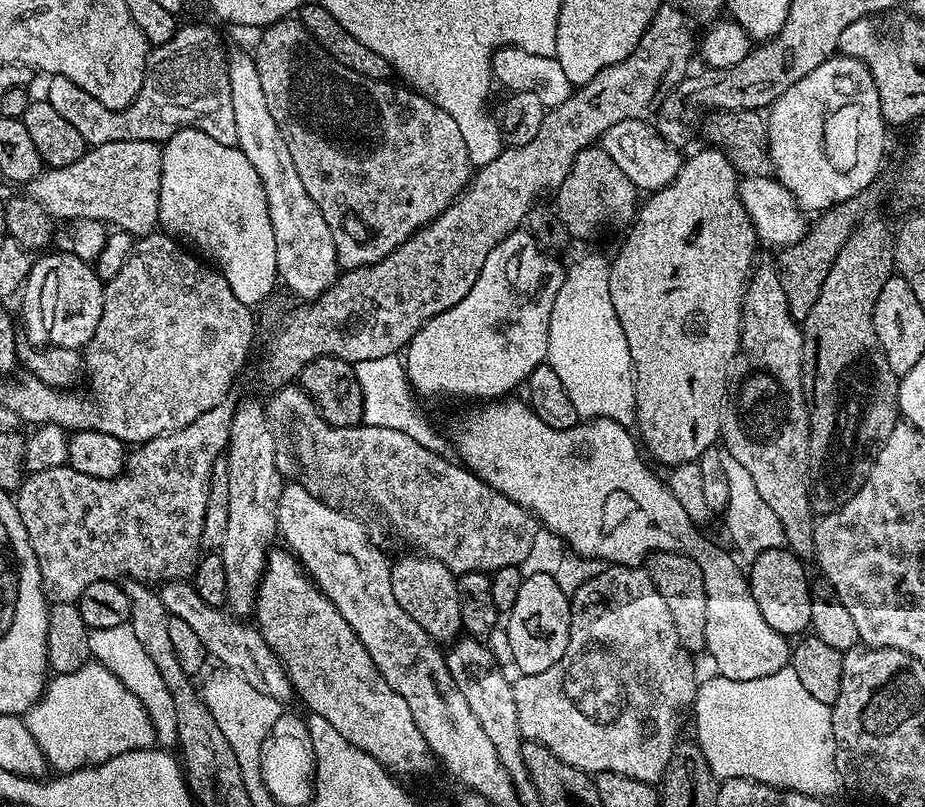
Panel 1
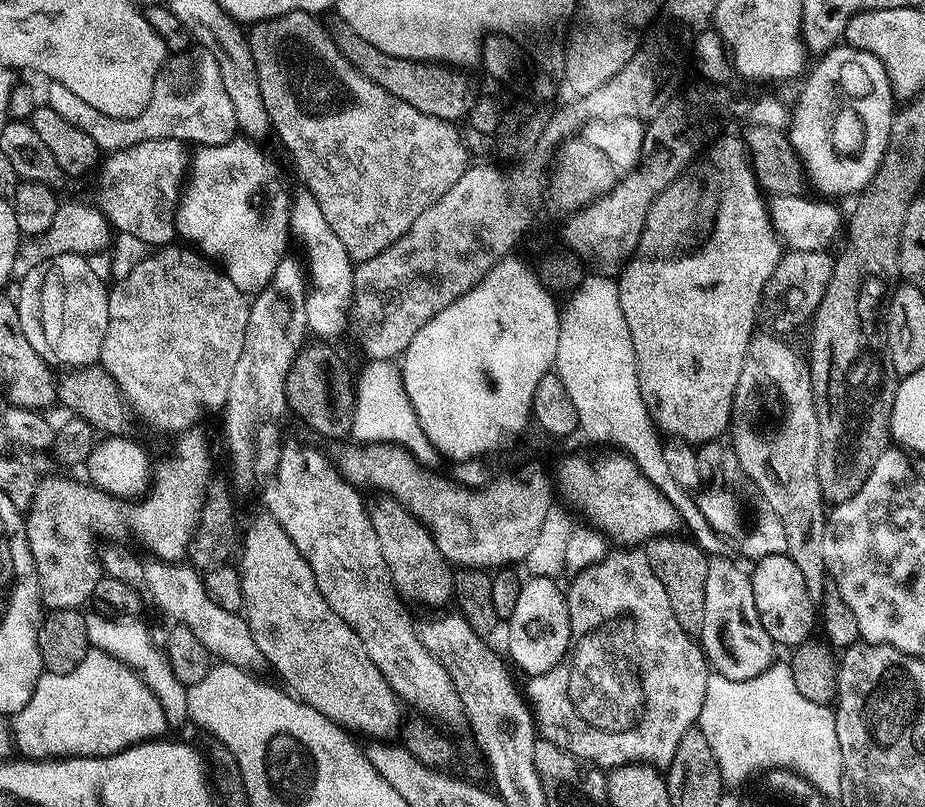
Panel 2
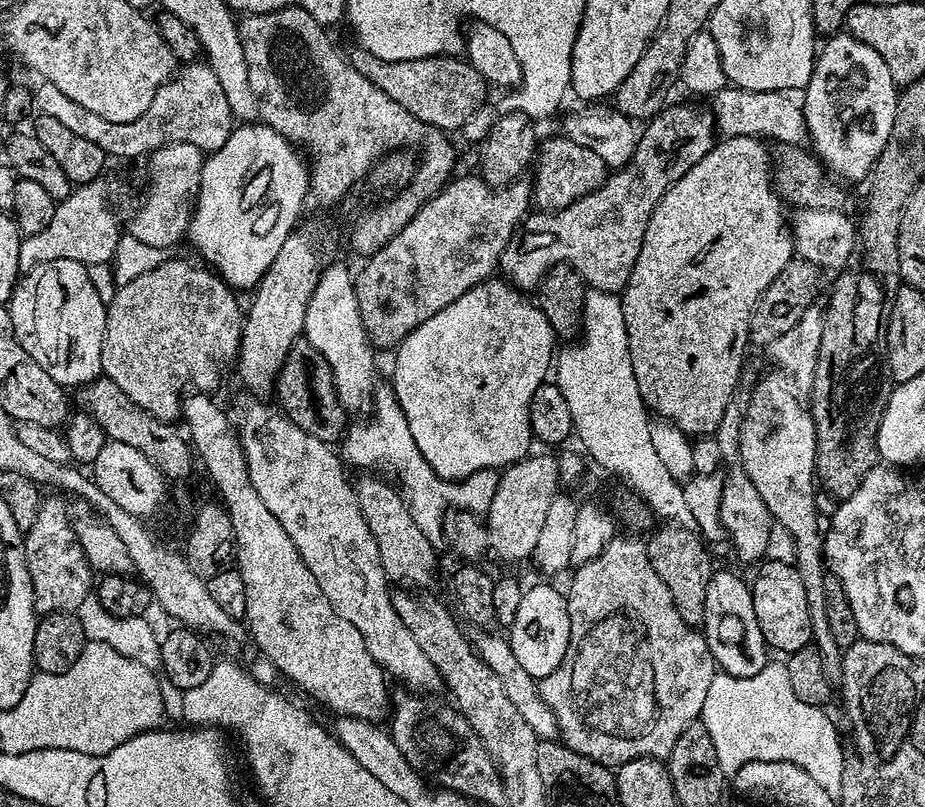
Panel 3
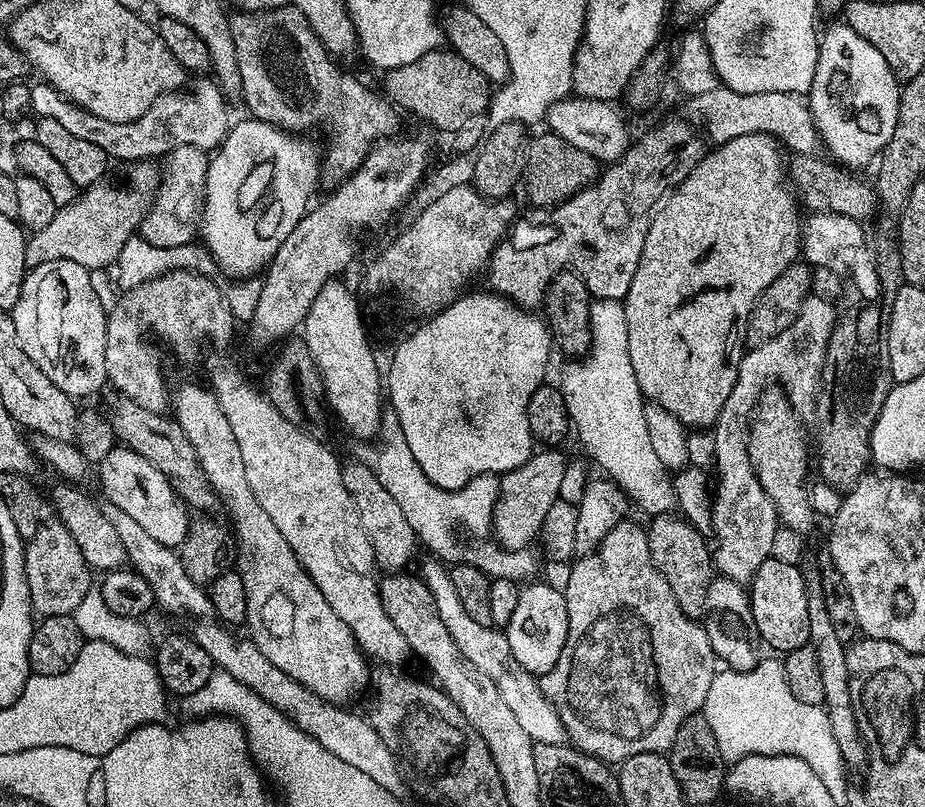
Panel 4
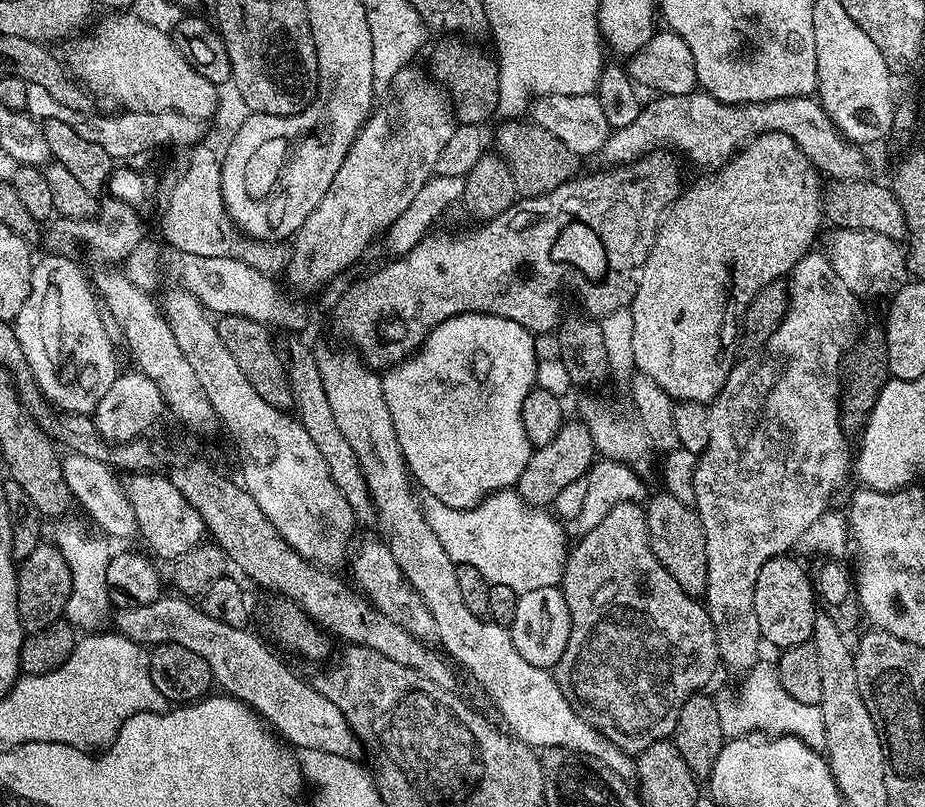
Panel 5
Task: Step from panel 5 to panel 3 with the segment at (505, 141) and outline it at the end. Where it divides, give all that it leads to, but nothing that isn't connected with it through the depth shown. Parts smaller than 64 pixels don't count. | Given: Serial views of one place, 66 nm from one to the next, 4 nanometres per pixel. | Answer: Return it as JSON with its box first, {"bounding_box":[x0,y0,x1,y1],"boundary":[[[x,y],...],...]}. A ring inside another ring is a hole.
{"bounding_box":[534,135,606,214],"boundary":[[[567,135],[552,136],[548,141],[541,143],[538,148],[538,159],[536,164],[536,192],[534,188],[534,204],[540,208],[545,208],[549,214],[560,212],[564,208],[570,207],[574,202],[581,200],[586,194],[590,194],[595,188],[600,187],[606,179],[606,165],[594,150],[588,150],[586,146],[578,146],[578,142],[569,140]]]}

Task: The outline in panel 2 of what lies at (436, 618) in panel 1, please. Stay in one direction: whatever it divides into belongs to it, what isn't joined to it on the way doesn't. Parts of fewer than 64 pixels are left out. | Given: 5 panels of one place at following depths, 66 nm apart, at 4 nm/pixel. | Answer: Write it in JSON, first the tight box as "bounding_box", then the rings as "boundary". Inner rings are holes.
{"bounding_box":[370,498,454,608],"boundary":[[[390,498],[382,500],[378,508],[373,509],[370,519],[375,533],[378,534],[379,546],[382,547],[387,569],[390,570],[392,585],[401,599],[428,608],[436,608],[447,600],[449,603],[454,596],[454,568],[438,550],[427,528],[402,505]]]}

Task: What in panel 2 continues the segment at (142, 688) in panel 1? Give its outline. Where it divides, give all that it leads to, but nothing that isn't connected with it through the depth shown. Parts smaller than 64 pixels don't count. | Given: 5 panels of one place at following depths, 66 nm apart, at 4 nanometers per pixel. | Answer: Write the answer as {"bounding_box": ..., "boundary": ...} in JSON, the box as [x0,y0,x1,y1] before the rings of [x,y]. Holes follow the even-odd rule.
{"bounding_box":[87,614,189,730],"boundary":[[[99,614],[87,615],[87,638],[89,645],[101,649],[118,658],[131,668],[151,690],[163,708],[163,714],[169,729],[175,730],[184,722],[189,721],[187,685],[174,677],[167,655],[156,648],[141,617],[128,616],[123,618],[104,617]]]}

